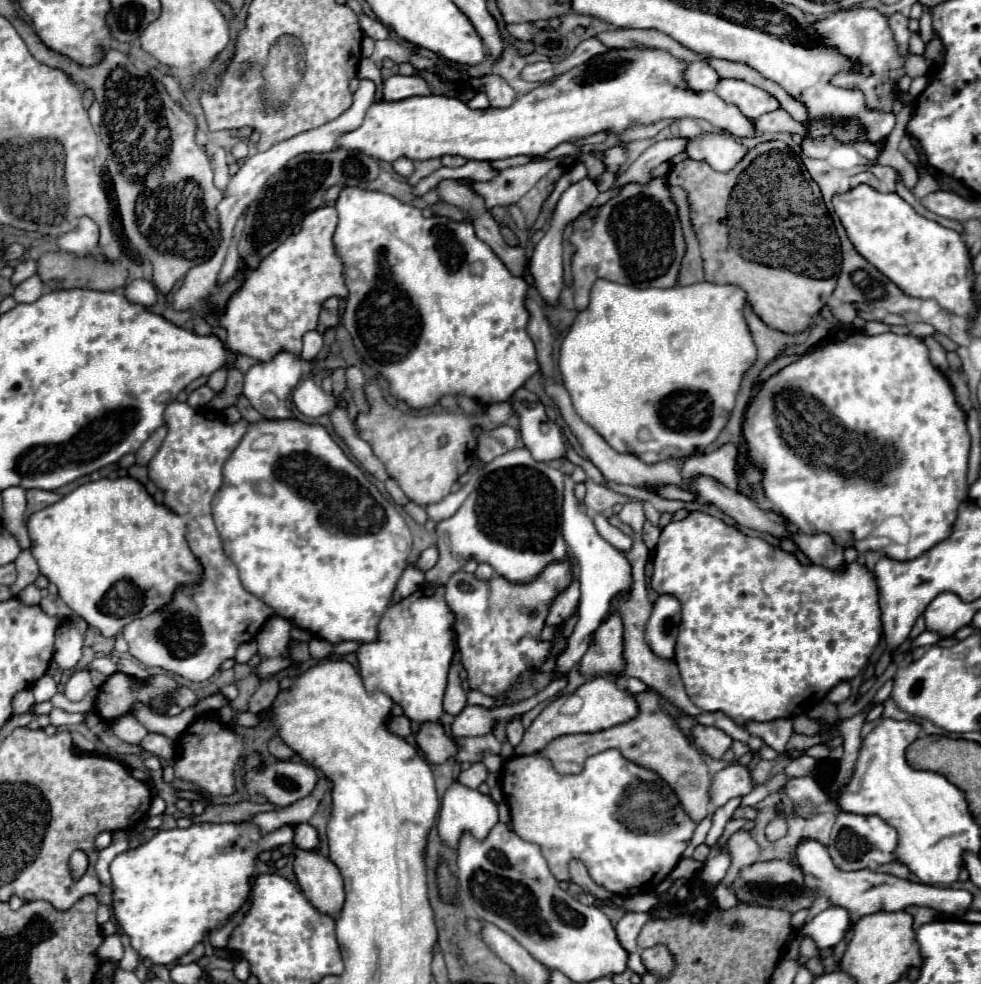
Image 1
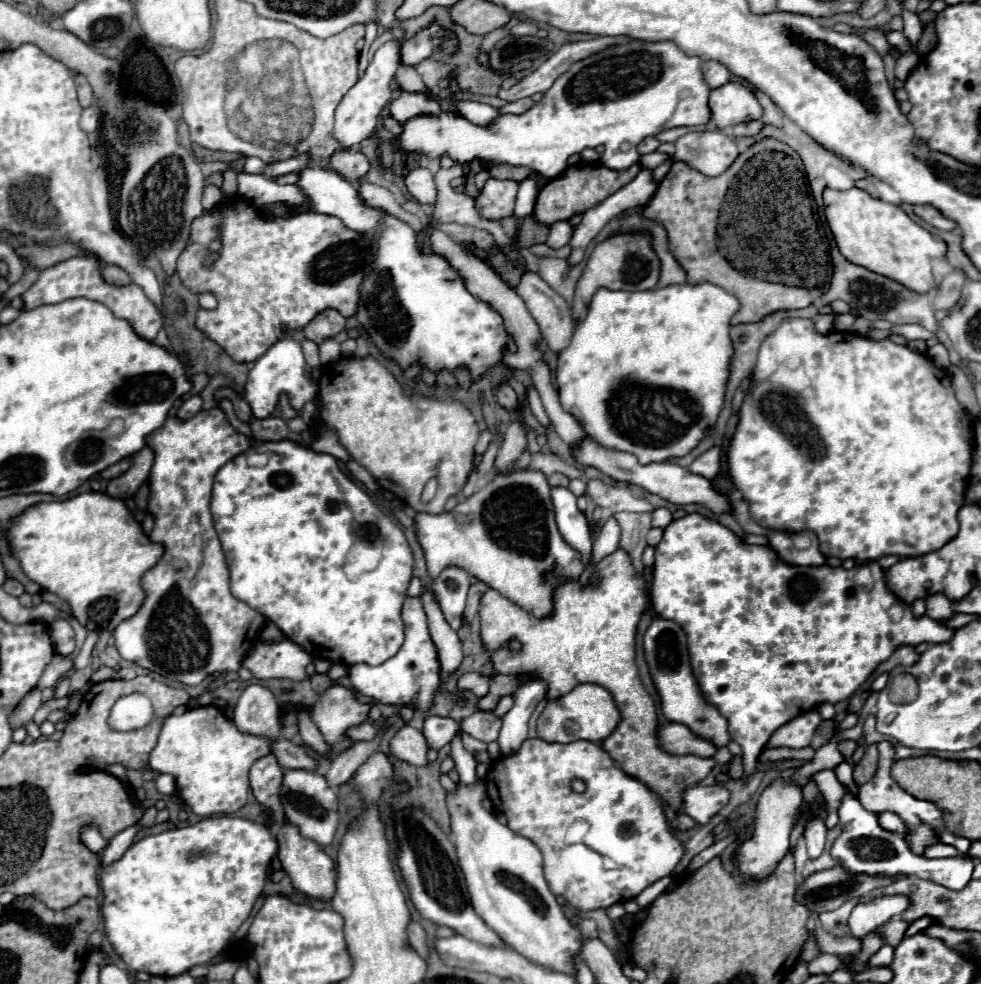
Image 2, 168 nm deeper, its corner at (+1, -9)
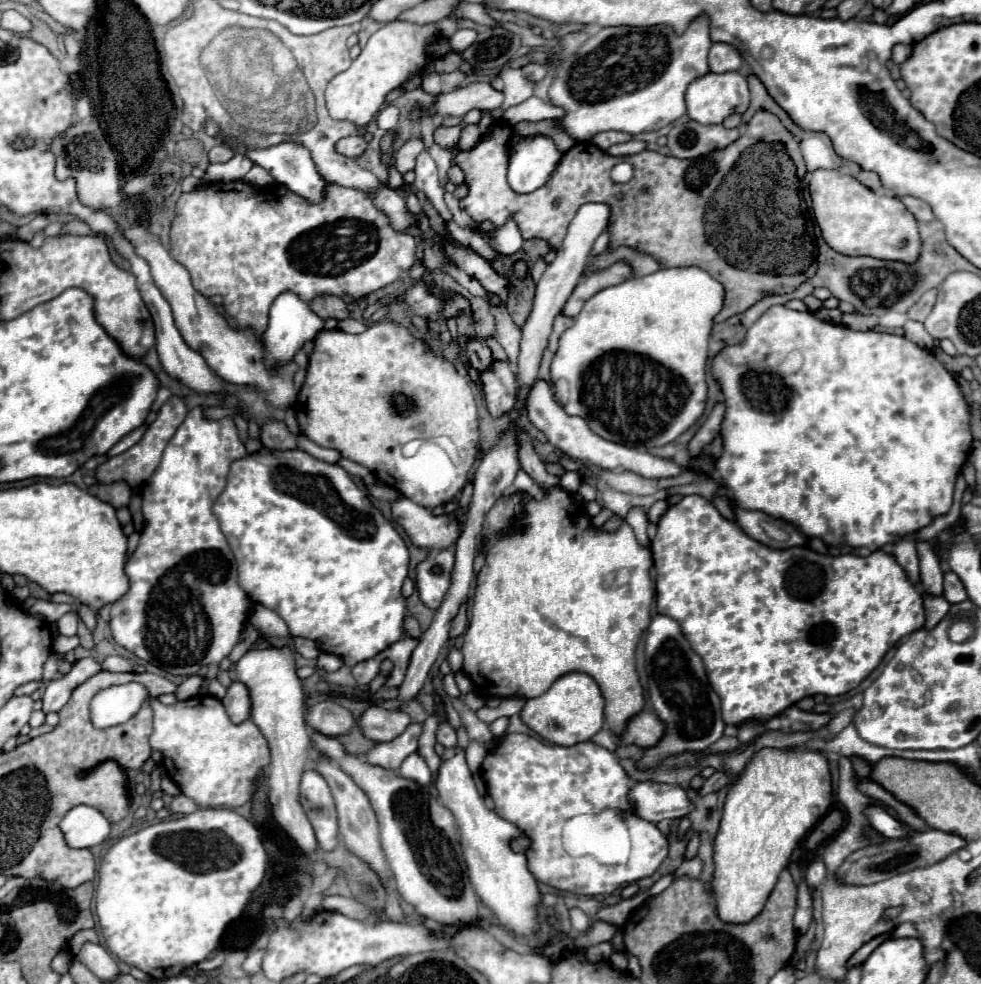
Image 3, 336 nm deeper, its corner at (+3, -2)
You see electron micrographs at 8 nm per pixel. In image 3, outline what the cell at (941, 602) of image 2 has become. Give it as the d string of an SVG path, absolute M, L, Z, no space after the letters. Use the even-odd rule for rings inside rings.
M919 543L919 565L921 565L921 587L929 595L943 595L943 563L931 543Z

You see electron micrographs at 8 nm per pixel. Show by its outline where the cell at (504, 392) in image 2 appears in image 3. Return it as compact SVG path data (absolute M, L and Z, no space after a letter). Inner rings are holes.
M471 339L467 343L467 357L469 357L469 363L479 371L483 373L485 369L489 369L493 365L493 357L491 357L491 349L487 347L485 341L479 341L479 339Z

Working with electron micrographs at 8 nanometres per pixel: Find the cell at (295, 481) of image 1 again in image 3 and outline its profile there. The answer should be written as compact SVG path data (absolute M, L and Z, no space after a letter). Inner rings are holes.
M301 449L275 451L269 457L267 463L257 461L253 455L247 455L247 457L237 459L237 461L231 463L229 475L227 475L227 485L225 485L223 493L217 497L217 501L213 505L213 513L219 519L221 531L225 533L225 537L229 541L229 547L235 555L235 561L237 561L237 567L239 567L239 585L241 585L241 589L245 589L245 593L251 597L251 601L261 603L267 609L275 611L289 625L289 631L291 631L293 637L305 637L305 639L315 641L319 651L339 655L343 659L343 663L349 665L349 667L375 657L377 653L381 653L383 649L387 649L389 645L393 645L395 641L401 639L403 619L405 619L405 613L407 613L407 601L401 595L403 579L409 573L407 545L401 539L401 535L397 533L397 529L383 517L383 513L379 509L373 507L369 497L355 485L355 481L349 477L349 473L343 467L319 461L319 459L311 457L309 453L305 453Z

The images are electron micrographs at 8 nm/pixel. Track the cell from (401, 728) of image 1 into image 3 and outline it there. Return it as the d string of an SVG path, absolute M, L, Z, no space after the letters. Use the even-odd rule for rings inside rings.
M323 701L307 709L307 725L319 733L339 737L347 735L357 725L357 721L345 707L333 701Z

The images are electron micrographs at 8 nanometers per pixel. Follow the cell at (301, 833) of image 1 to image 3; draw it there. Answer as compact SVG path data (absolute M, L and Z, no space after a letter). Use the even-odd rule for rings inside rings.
M235 681L227 689L227 695L223 697L223 705L233 723L243 723L243 721L251 719L251 695L249 695L249 689L245 683Z

